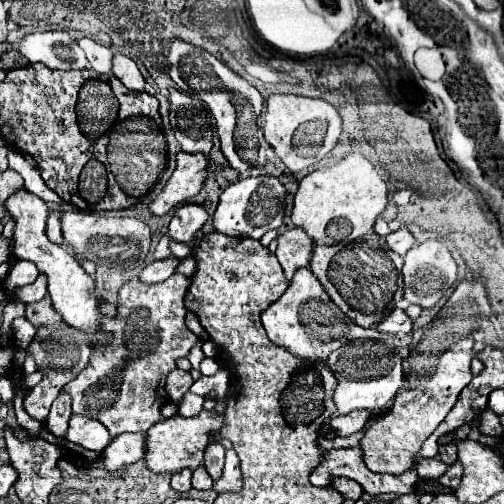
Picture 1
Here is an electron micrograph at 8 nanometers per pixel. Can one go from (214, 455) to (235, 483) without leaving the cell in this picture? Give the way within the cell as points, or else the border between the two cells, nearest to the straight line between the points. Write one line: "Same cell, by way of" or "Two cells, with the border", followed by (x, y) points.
Two cells, with the border (215, 482), (217, 482), (217, 480), (220, 479), (220, 477), (222, 477), (223, 468), (225, 465), (225, 452), (227, 451)

